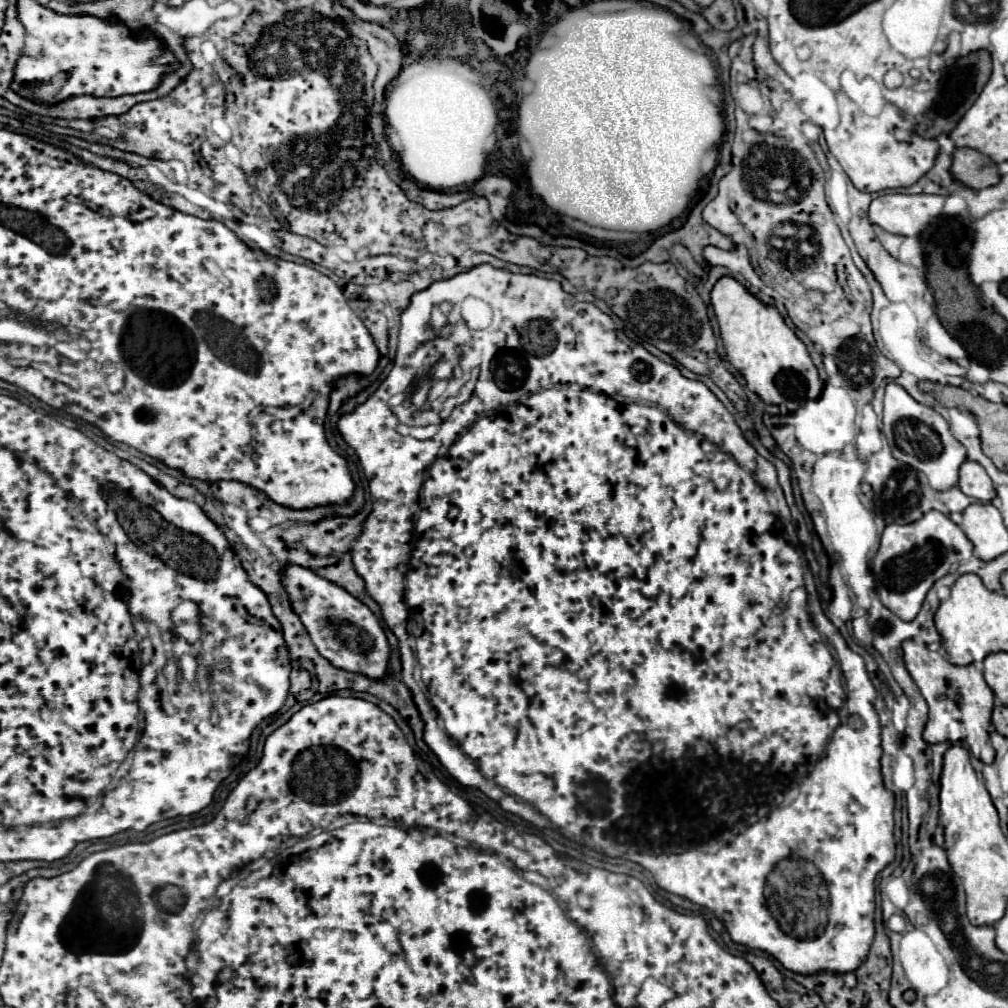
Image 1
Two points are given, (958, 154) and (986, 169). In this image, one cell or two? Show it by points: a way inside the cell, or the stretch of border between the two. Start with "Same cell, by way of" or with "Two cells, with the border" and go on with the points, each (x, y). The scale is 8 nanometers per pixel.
Same cell, by way of (972, 169)

